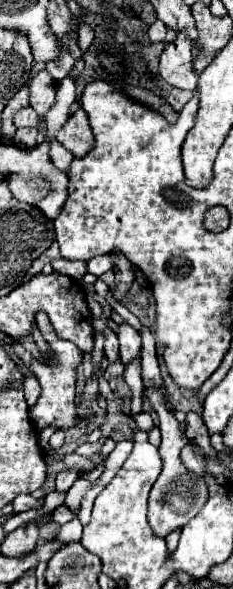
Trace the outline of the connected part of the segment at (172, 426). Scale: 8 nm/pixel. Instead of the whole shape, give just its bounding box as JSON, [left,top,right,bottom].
[146,387,208,539]

